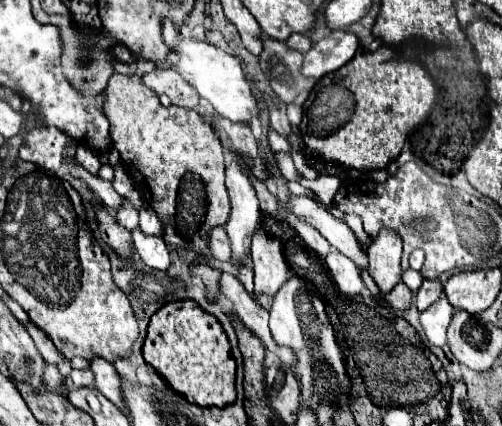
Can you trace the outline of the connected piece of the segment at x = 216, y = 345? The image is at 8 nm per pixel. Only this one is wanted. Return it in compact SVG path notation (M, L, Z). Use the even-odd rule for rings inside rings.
M194 300L168 302L152 316L142 354L144 360L192 404L224 408L236 400L236 362L226 332L222 330L222 324Z

